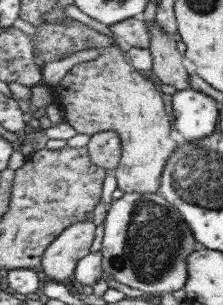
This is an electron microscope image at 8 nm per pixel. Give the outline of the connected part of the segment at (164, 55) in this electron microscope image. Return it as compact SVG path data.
M155 21L144 23L149 33L148 50L151 53L151 68L161 84L169 84L176 90L188 88L189 66L179 54L175 41Z

